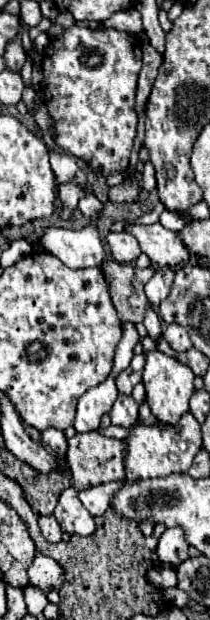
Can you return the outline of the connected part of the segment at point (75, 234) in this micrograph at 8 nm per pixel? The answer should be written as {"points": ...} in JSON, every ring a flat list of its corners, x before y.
{"points":[[100,213,92,217,90,225,84,229,64,229,64,227,46,227,38,245,42,251,56,255,66,267,82,269,94,267,104,261,104,247,98,235]]}

